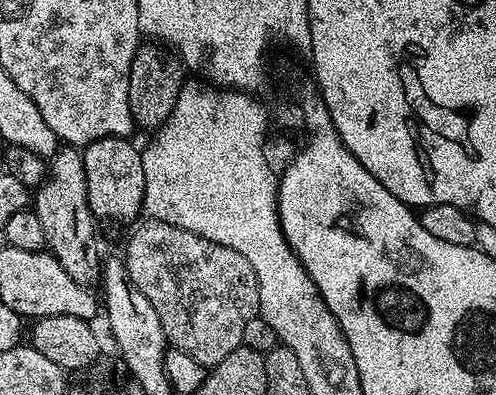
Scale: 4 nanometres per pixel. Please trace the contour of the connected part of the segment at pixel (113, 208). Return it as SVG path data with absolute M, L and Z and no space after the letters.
M129 138L97 139L82 151L88 205L95 220L111 219L114 223L126 223L129 219L137 220L143 214L144 161L141 150L137 146L134 148L130 142Z

